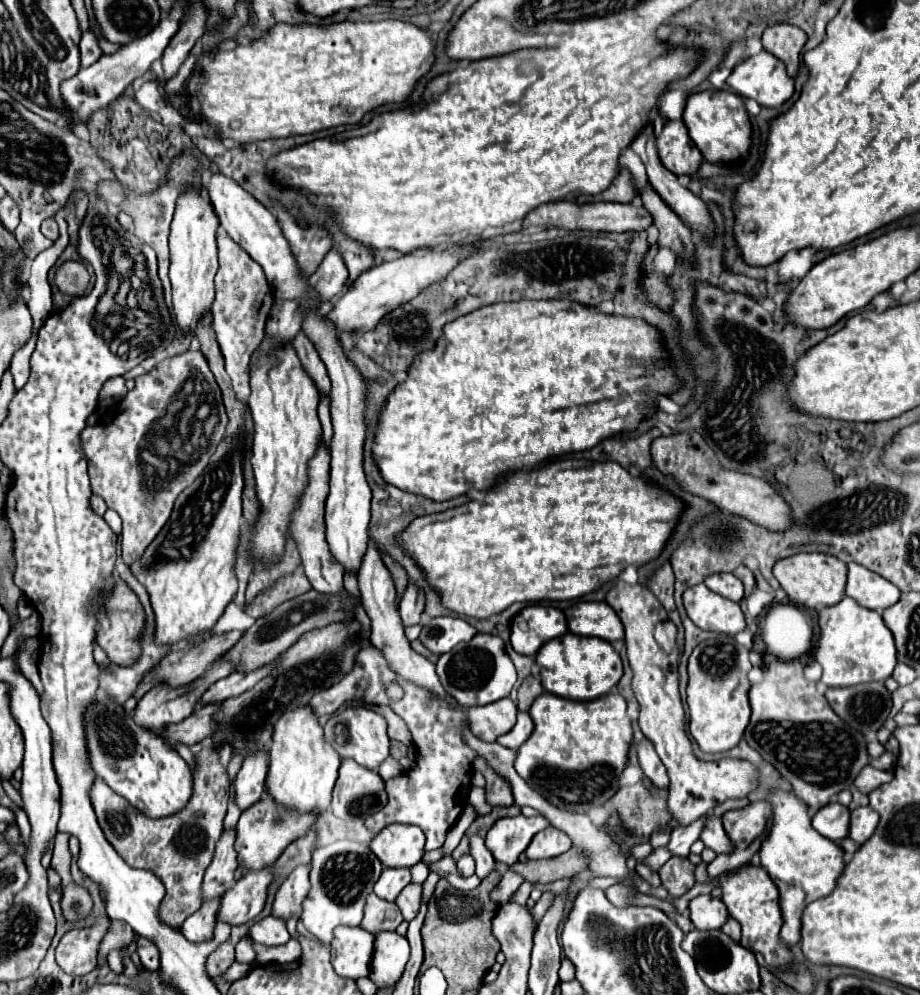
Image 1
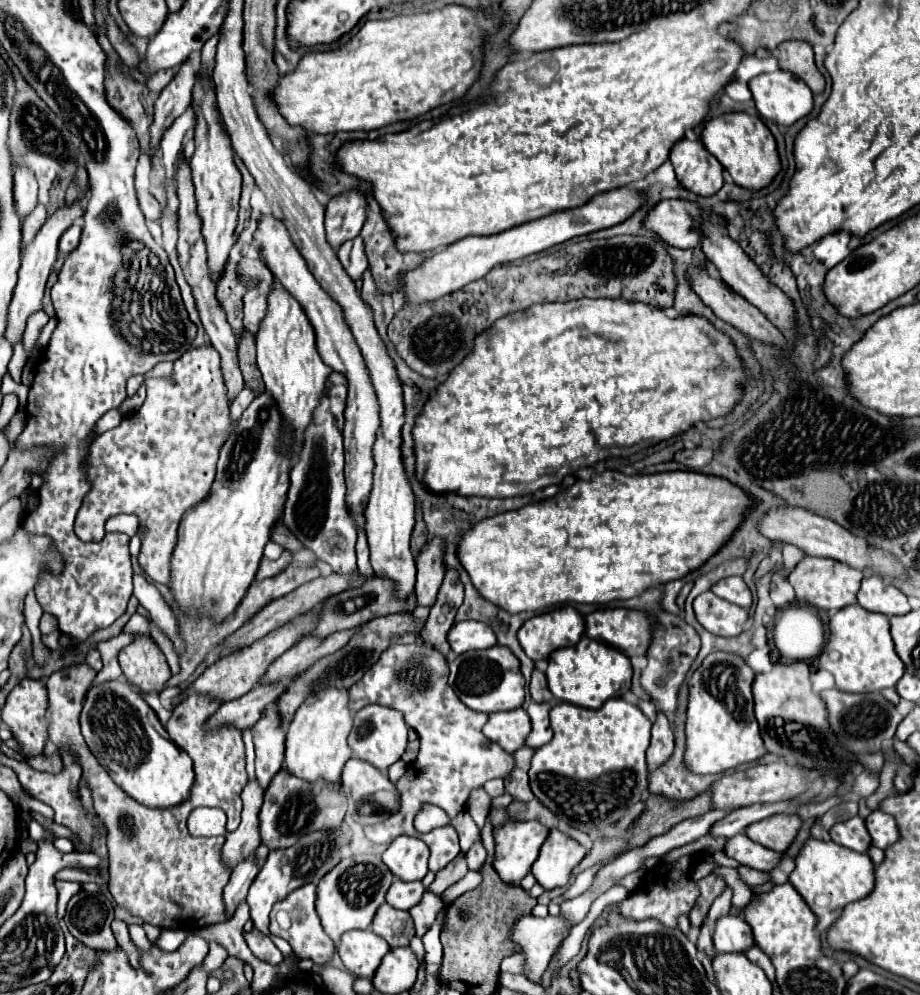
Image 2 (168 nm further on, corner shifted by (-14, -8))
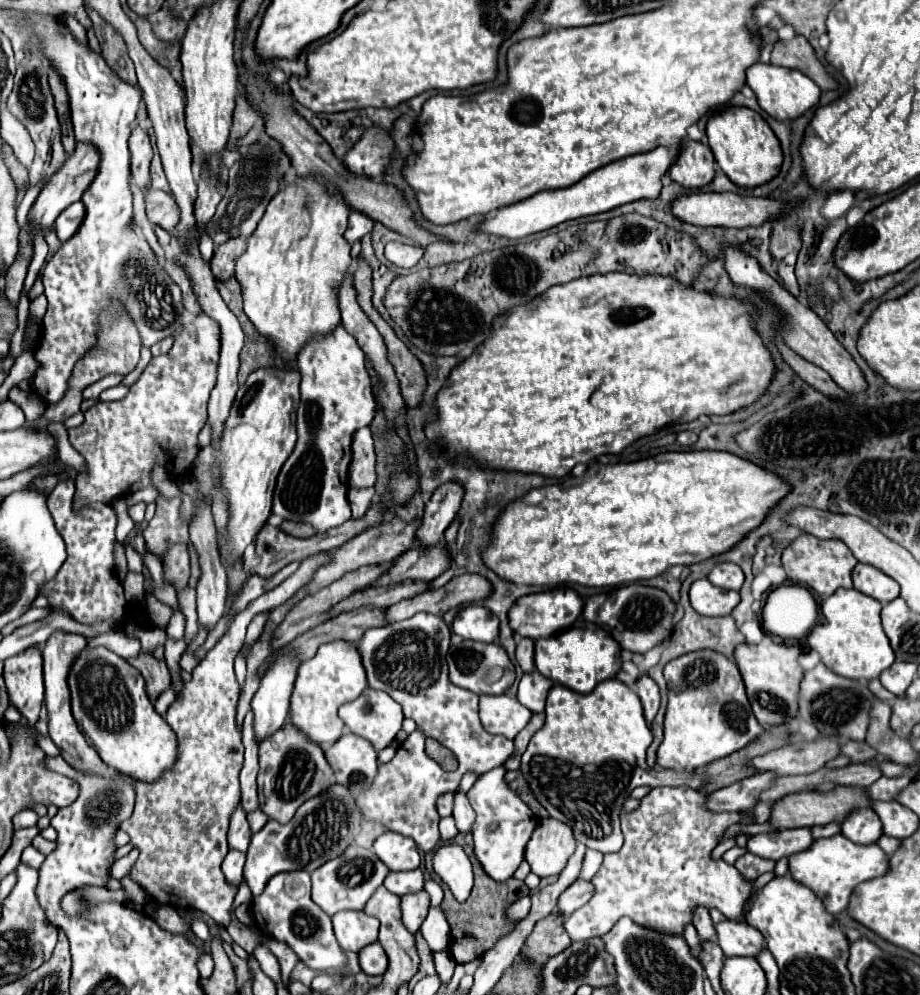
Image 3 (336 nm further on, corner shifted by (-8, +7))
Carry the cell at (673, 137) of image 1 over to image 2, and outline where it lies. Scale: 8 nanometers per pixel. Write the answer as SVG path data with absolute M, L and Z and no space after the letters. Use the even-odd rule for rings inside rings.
M690 139L678 141L670 153L670 161L674 165L676 179L684 189L700 197L710 197L720 191L724 169L702 143Z

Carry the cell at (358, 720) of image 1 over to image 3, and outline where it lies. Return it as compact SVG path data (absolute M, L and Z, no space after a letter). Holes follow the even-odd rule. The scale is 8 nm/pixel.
M366 688L362 696L340 706L340 718L346 728L366 738L376 752L386 748L402 728L402 706L390 700L386 692Z

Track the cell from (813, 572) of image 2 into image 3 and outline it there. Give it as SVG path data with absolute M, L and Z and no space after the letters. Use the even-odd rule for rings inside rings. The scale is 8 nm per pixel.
M802 534L798 536L788 548L784 548L782 554L782 566L788 574L788 578L794 584L802 584L816 594L834 594L838 588L852 588L852 570L858 564L850 548L842 544L842 540L820 540L814 538L812 534Z

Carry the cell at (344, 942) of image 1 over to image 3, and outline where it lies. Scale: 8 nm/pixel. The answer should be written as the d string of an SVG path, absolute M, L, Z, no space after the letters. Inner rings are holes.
M338 912L332 916L332 924L336 940L346 952L360 952L378 940L378 918L364 912Z

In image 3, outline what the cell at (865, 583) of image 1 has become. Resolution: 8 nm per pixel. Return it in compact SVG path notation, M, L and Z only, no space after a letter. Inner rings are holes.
M858 564L852 572L852 580L858 592L876 598L882 604L888 604L890 600L900 596L898 584L890 576L886 576L884 572L880 572L878 568L870 564Z

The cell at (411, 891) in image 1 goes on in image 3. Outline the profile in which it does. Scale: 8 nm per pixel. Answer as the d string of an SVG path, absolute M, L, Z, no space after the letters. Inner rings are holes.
M426 890L414 892L414 894L406 894L402 896L402 916L404 916L404 926L416 934L420 924L424 922L426 914L430 908L430 896Z

